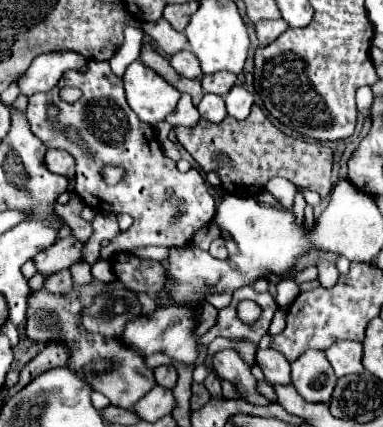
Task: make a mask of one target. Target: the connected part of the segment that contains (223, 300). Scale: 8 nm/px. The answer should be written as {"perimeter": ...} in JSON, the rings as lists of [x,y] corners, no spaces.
{"perimeter":[[[208,293],[206,294],[205,300],[215,306],[218,310],[228,306],[231,302],[232,295],[230,293],[216,294]]]}

